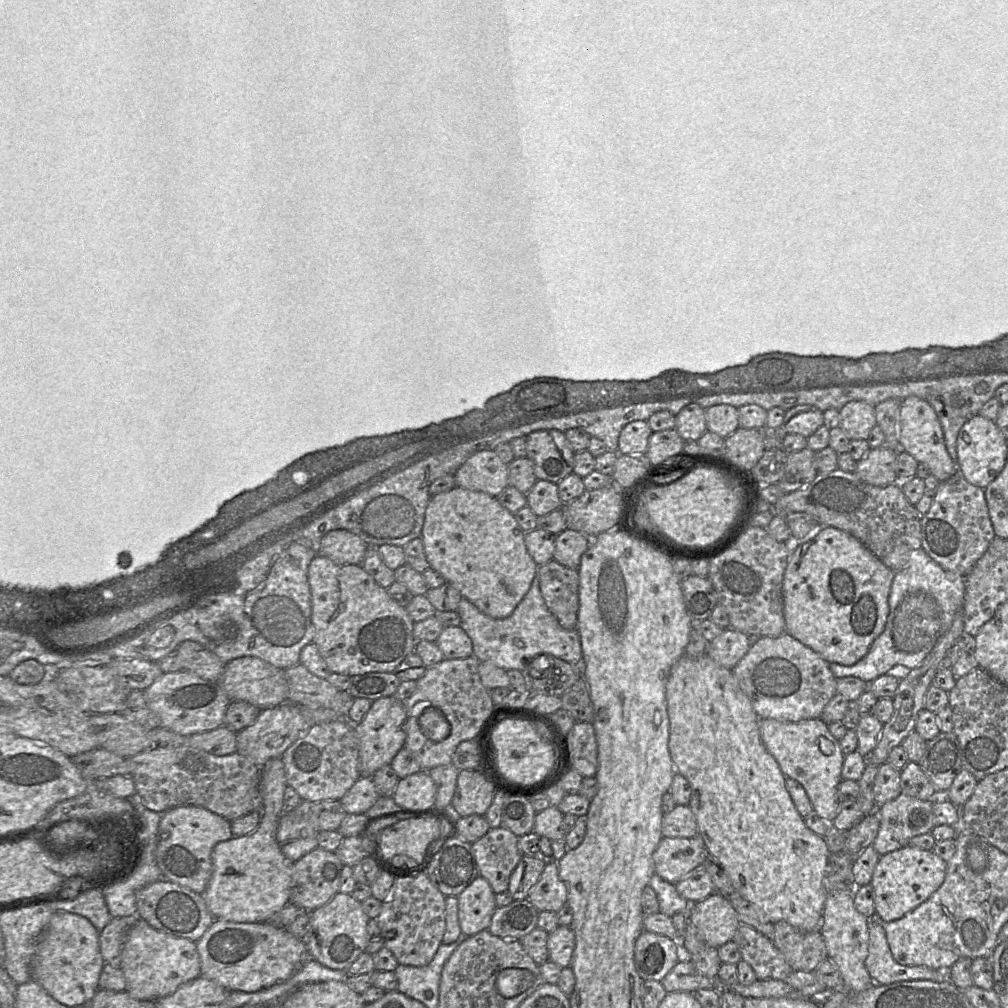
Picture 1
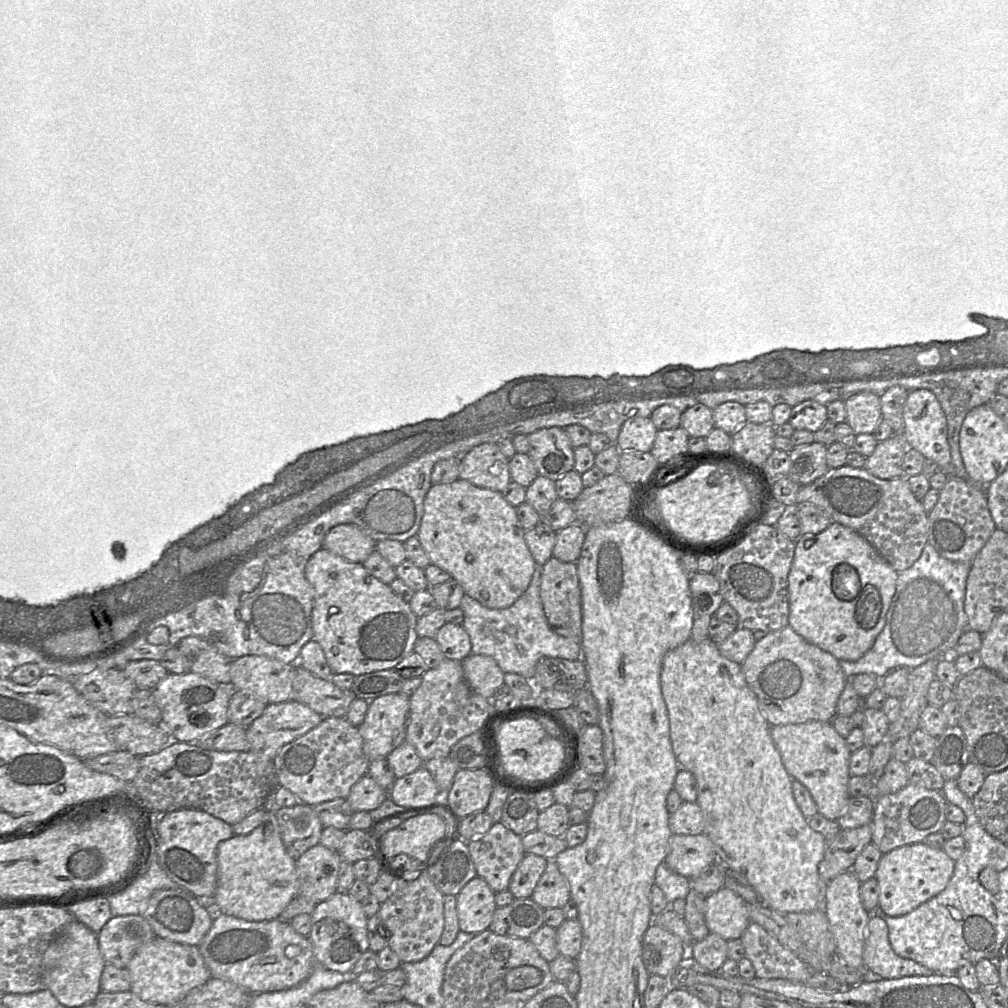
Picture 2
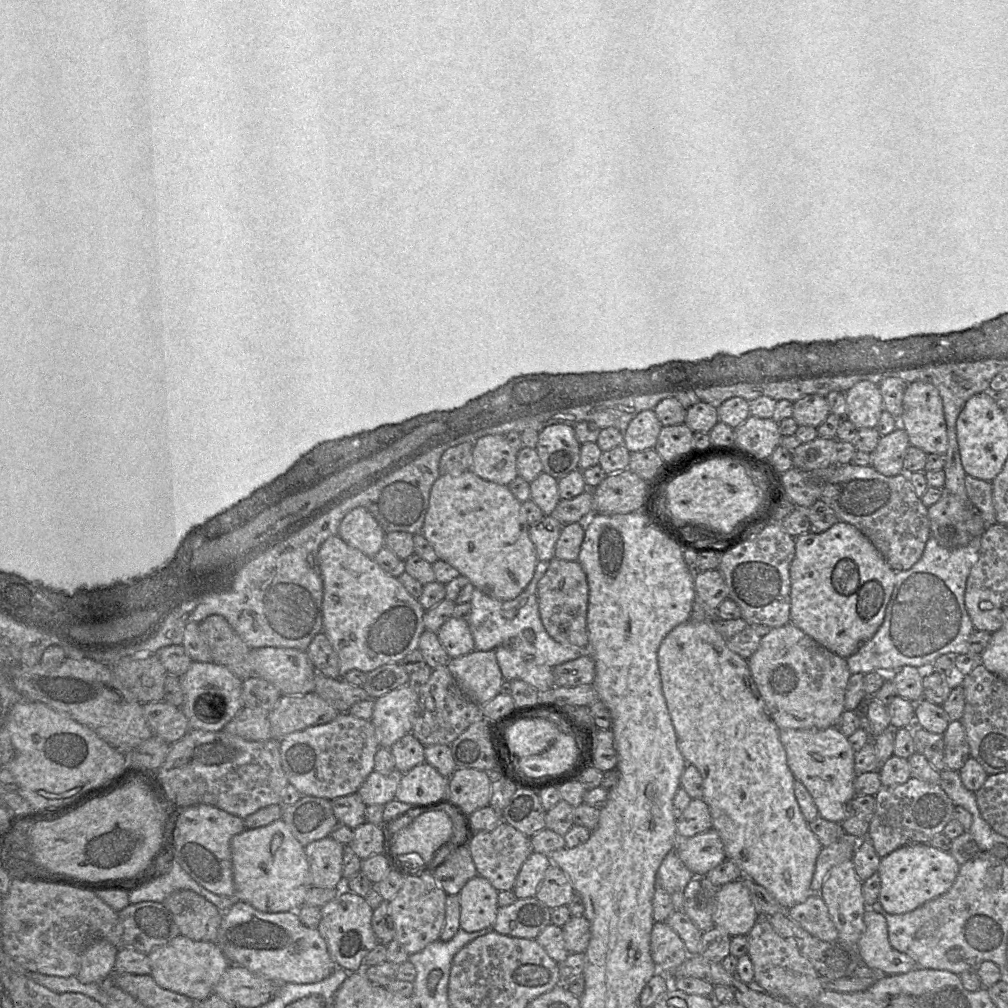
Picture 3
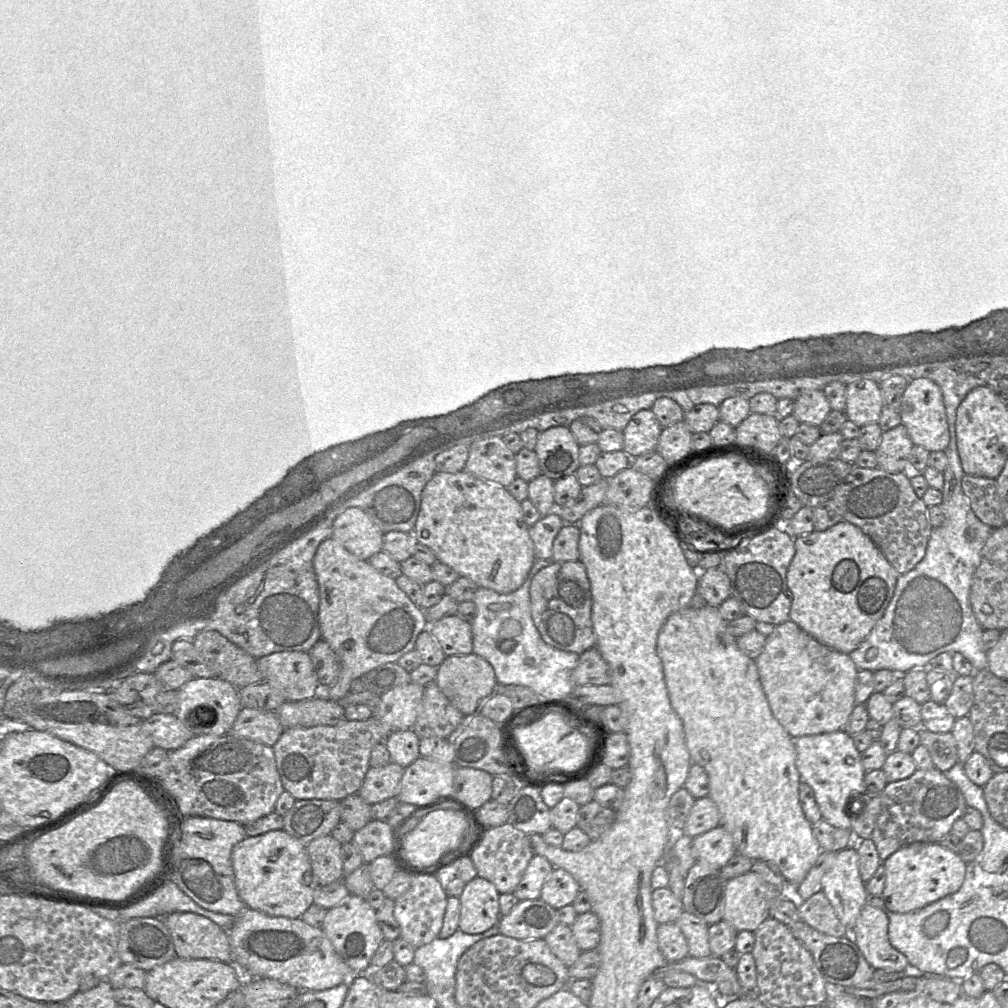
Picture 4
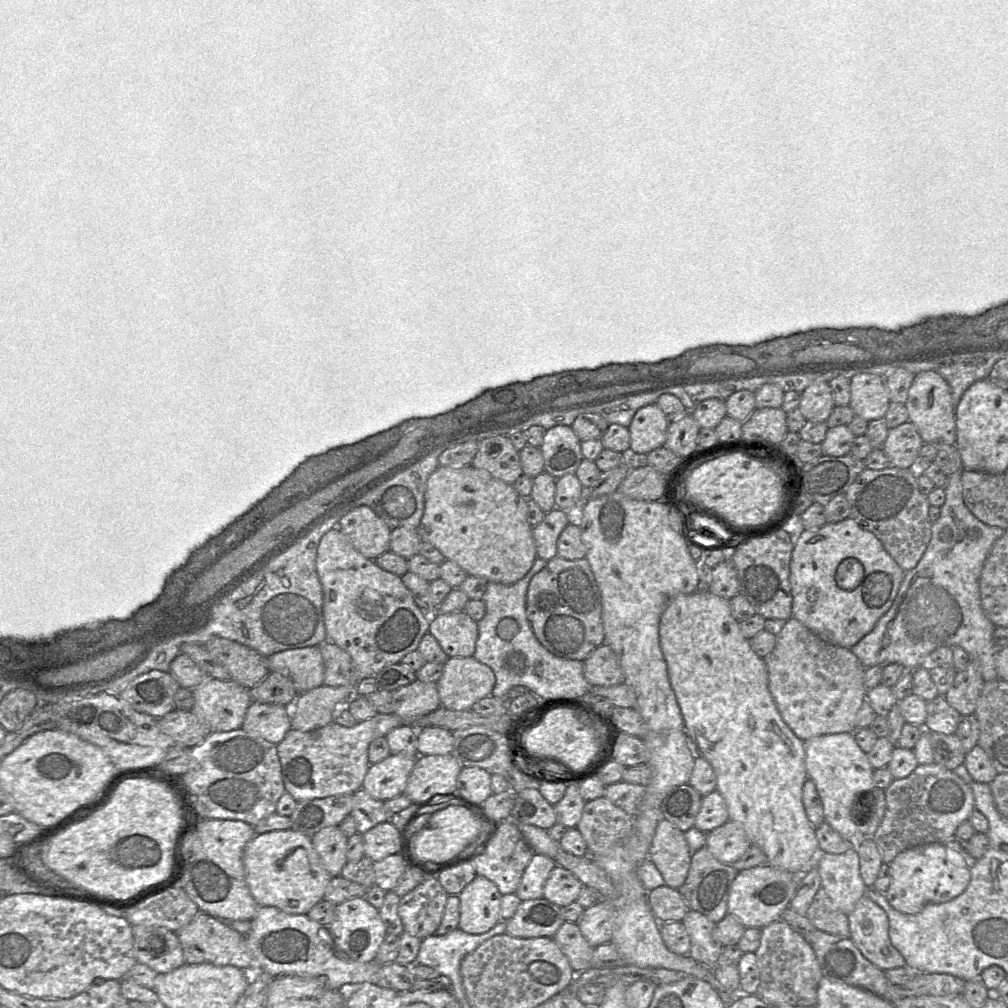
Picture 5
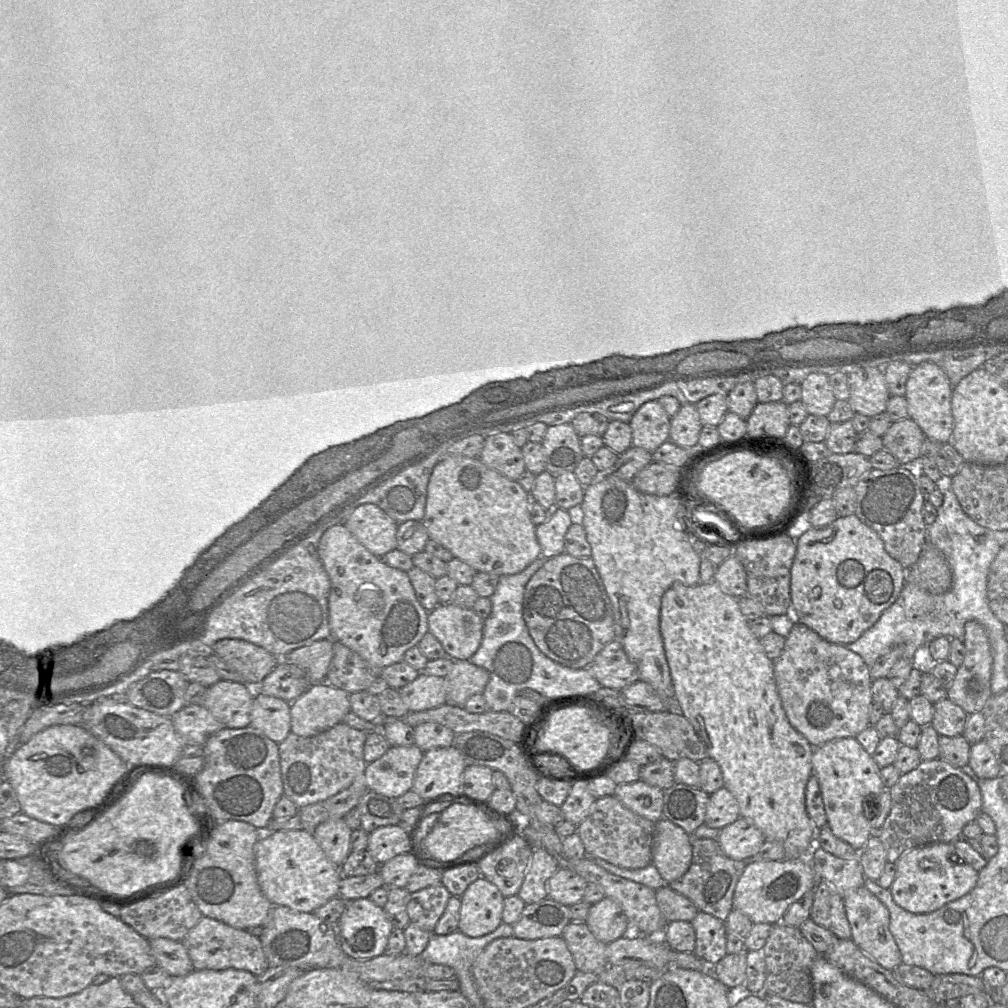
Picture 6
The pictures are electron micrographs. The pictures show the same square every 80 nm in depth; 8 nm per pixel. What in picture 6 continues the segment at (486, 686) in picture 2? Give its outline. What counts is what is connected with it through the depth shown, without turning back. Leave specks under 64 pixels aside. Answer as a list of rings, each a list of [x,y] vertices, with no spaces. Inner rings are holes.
[[[469,660],[453,662],[453,667],[447,676],[447,703],[463,707],[474,694],[482,694],[488,681],[489,673]]]

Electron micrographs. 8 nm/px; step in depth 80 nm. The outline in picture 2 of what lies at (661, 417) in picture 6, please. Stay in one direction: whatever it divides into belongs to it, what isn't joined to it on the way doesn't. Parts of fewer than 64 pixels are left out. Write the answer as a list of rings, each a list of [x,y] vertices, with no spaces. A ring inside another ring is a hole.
[[[650,417],[628,420],[622,426],[616,446],[622,452],[650,452],[657,432]]]

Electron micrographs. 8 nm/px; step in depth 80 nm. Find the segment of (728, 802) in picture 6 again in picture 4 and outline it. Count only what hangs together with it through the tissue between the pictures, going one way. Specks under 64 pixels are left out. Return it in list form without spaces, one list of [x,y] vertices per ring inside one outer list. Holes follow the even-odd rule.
[[[705,796],[695,800],[682,833],[696,837],[720,825],[721,817],[714,801]]]

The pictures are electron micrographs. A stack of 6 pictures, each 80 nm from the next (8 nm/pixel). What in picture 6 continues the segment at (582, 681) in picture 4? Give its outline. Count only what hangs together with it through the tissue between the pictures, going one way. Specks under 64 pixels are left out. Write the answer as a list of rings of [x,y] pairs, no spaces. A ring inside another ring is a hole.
[[[617,640],[606,644],[587,668],[602,687],[621,690],[639,680],[636,665]]]

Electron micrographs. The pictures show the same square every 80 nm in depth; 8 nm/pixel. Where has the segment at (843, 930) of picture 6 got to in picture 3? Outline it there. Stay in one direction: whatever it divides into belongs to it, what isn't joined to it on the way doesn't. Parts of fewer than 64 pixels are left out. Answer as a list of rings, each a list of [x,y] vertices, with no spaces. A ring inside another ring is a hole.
[[[811,894],[804,902],[794,905],[787,915],[809,934],[822,941],[833,942],[839,937],[828,908],[819,894]]]

